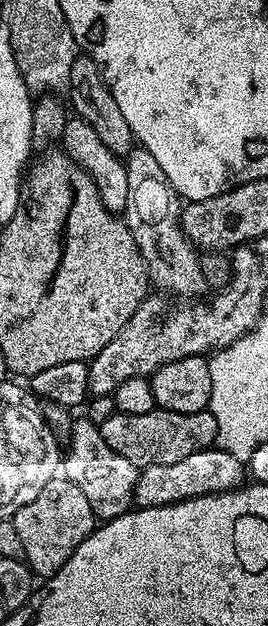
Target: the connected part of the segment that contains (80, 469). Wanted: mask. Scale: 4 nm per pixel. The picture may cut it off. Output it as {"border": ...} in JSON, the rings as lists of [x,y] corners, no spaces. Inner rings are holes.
{"border":[[[80,417],[72,424],[72,432],[66,444],[66,454],[62,459],[62,475],[63,478],[74,481],[74,485],[78,485],[78,489],[82,489],[82,494],[86,496],[86,501],[90,501],[90,509],[96,515],[97,520],[107,521],[126,514],[133,506],[132,494],[140,476],[140,468],[135,467],[130,461],[126,461],[126,457],[114,453],[114,449],[110,449],[110,445],[106,445],[106,441],[102,441],[102,433],[97,424],[90,422],[86,417]]]}

